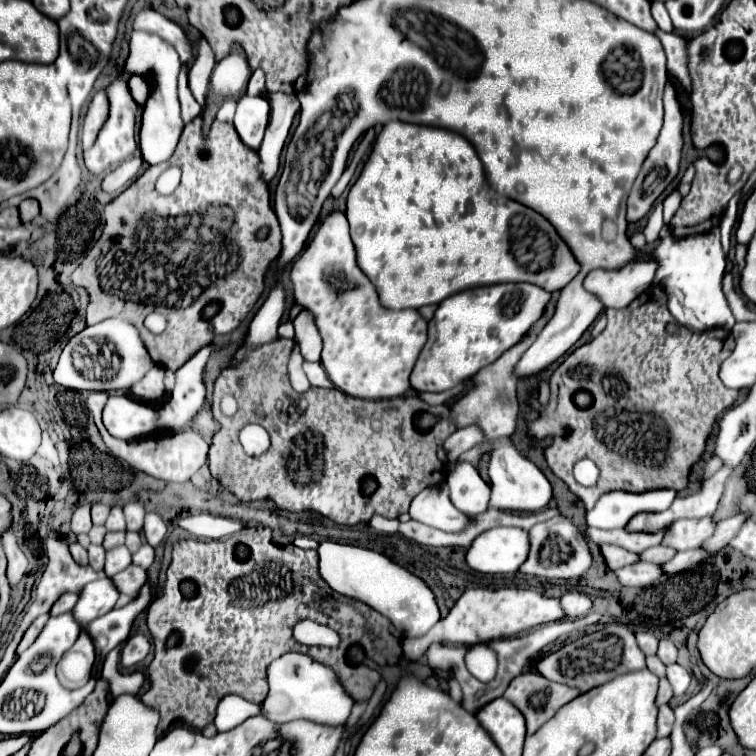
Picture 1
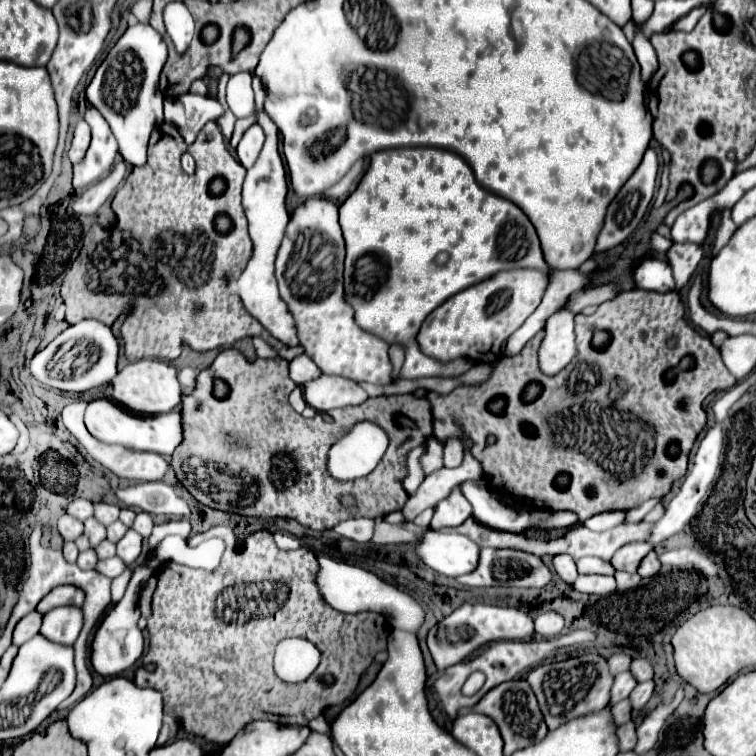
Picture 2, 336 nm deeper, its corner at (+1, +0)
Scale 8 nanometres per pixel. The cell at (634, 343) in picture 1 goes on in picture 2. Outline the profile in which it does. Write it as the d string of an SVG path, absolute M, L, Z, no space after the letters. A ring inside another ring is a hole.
M633 289L633 291L623 291L617 295L617 299L613 301L607 301L603 305L597 307L597 311L589 317L585 317L583 313L579 313L575 317L575 335L577 335L577 357L575 361L571 361L571 365L567 365L565 369L561 369L557 373L557 377L545 377L545 373L541 373L539 369L539 363L537 363L537 351L539 351L539 333L521 349L519 355L513 355L513 357L499 357L499 361L495 363L491 375L487 381L479 383L479 385L459 385L455 387L449 395L439 395L435 391L429 391L427 399L431 403L431 413L433 413L433 435L445 443L449 439L461 439L463 437L469 437L471 439L471 455L481 463L483 467L483 477L485 481L495 489L495 491L501 491L503 495L507 497L501 497L505 499L509 505L513 503L511 499L517 499L517 501L525 501L525 503L517 503L517 505L525 505L525 509L539 509L539 511L557 511L557 509L569 509L573 513L579 515L579 521L587 521L589 517L597 515L597 513L605 513L605 511L627 511L627 509L633 509L637 507L639 503L647 501L647 499L661 499L663 495L667 495L671 491L671 483L681 479L687 471L687 455L697 439L697 435L701 433L701 429L705 427L707 423L707 415L705 415L705 409L703 409L703 401L715 393L715 391L721 391L721 389L729 389L731 385L735 385L735 377L731 377L731 373L725 369L725 363L721 359L721 353L719 349L711 343L711 339L707 335L701 335L699 331L695 331L691 325L687 325L687 321L683 319L683 313L685 313L685 307L679 299L679 295L675 291L669 291L669 293L655 293L655 291L643 291L643 289ZM595 329L601 329L601 331L607 331L611 335L611 341L603 347L603 349L595 349L591 345L591 339L593 339L593 333ZM669 337L675 337L677 339L677 345L675 347L669 347L667 341ZM593 369L599 369L599 375L601 375L601 381L591 387L591 373ZM531 381L537 381L541 383L543 387L543 393L531 401L531 403L525 403L523 401L523 389L531 383ZM675 443L679 447L679 455L671 457L667 453L667 447Z

